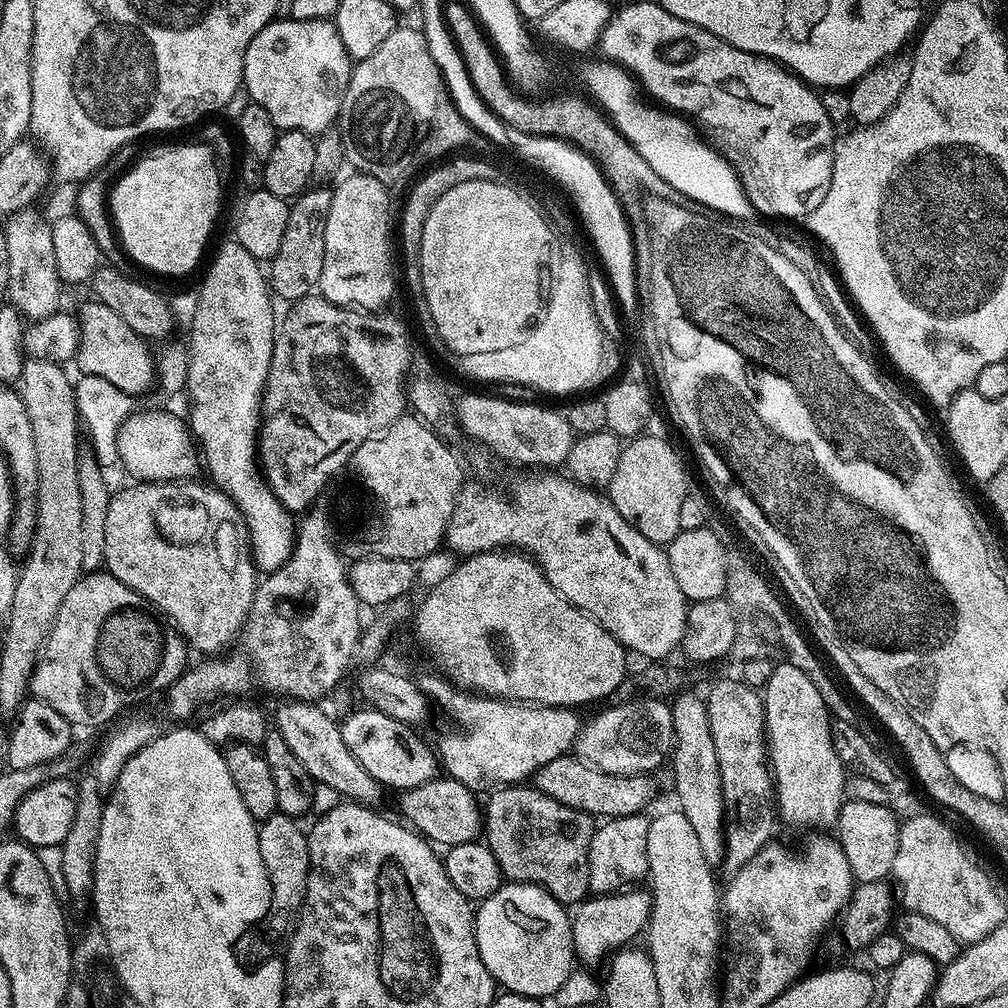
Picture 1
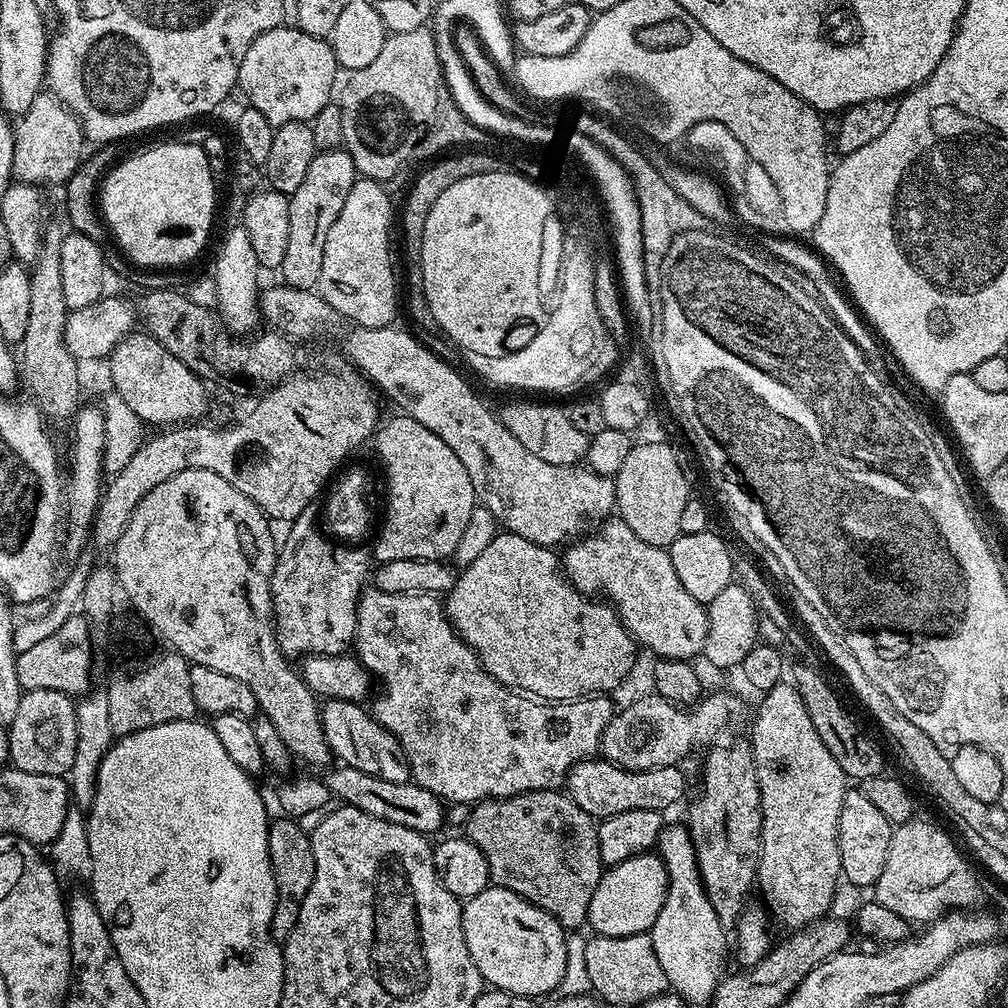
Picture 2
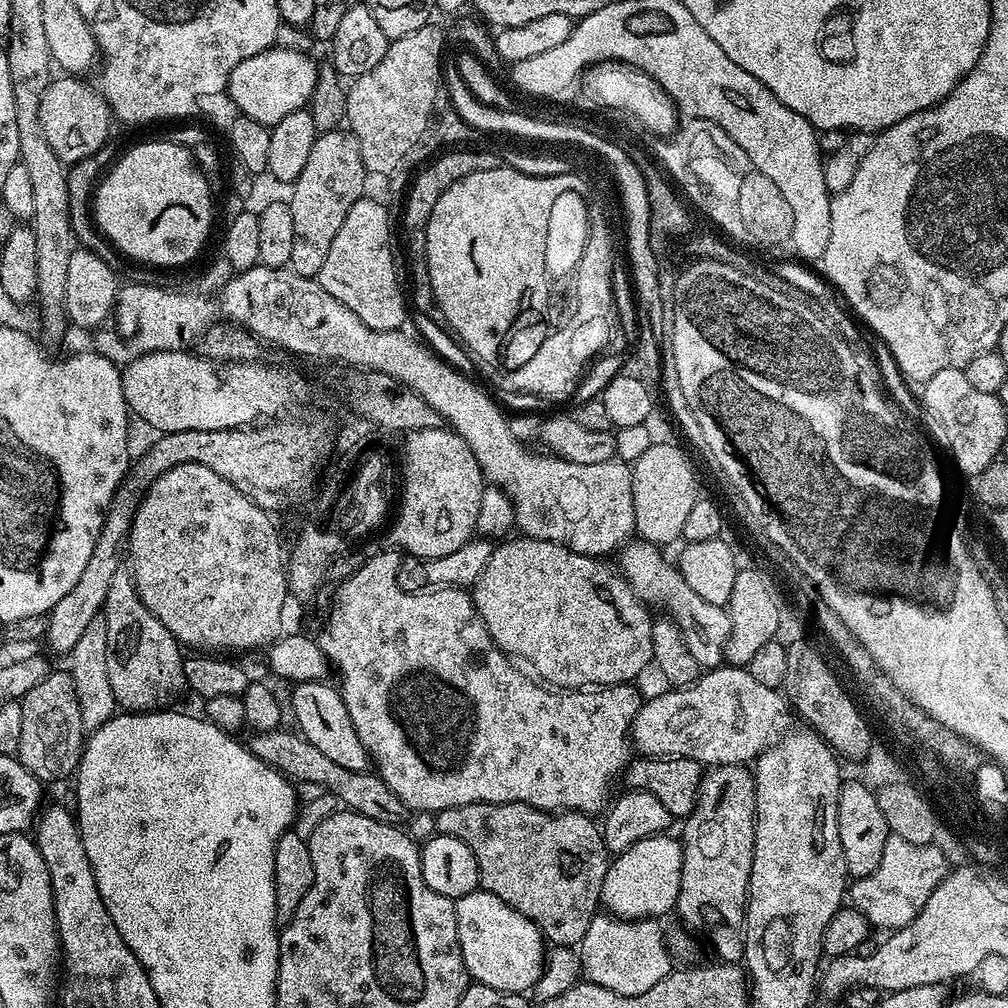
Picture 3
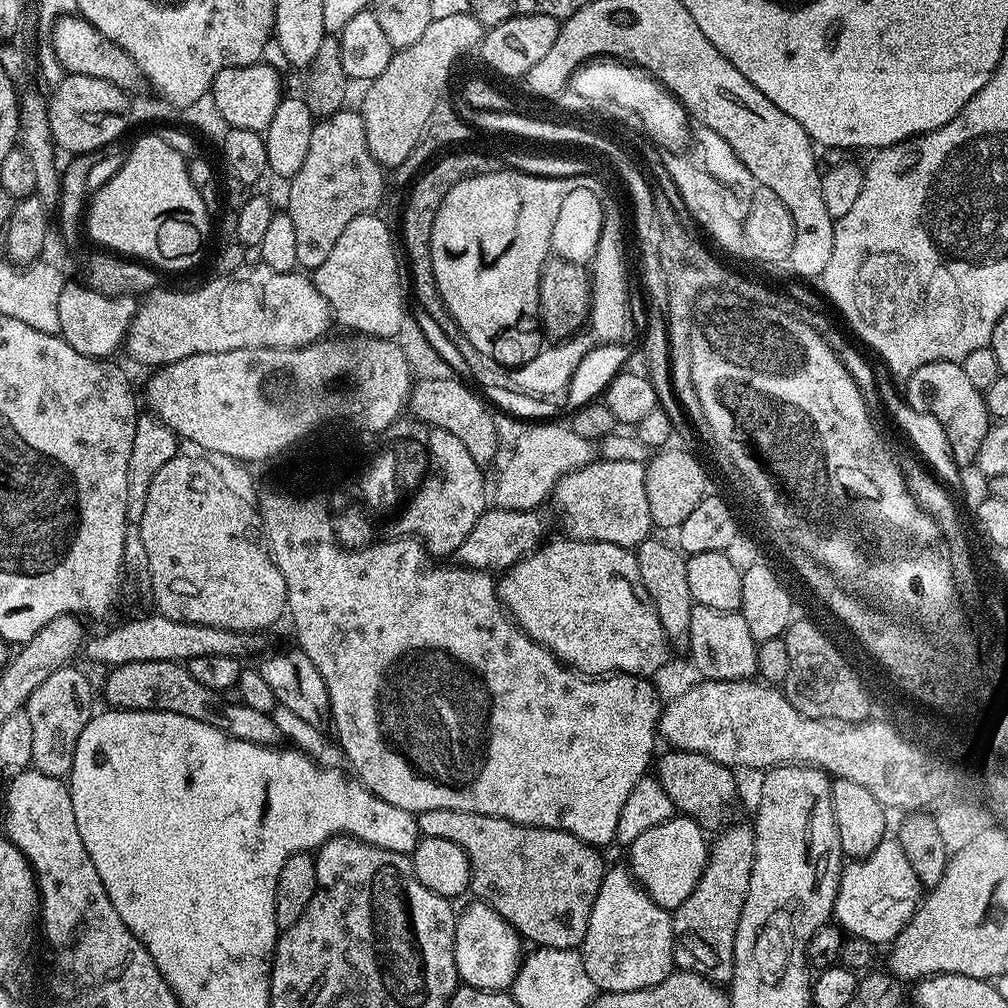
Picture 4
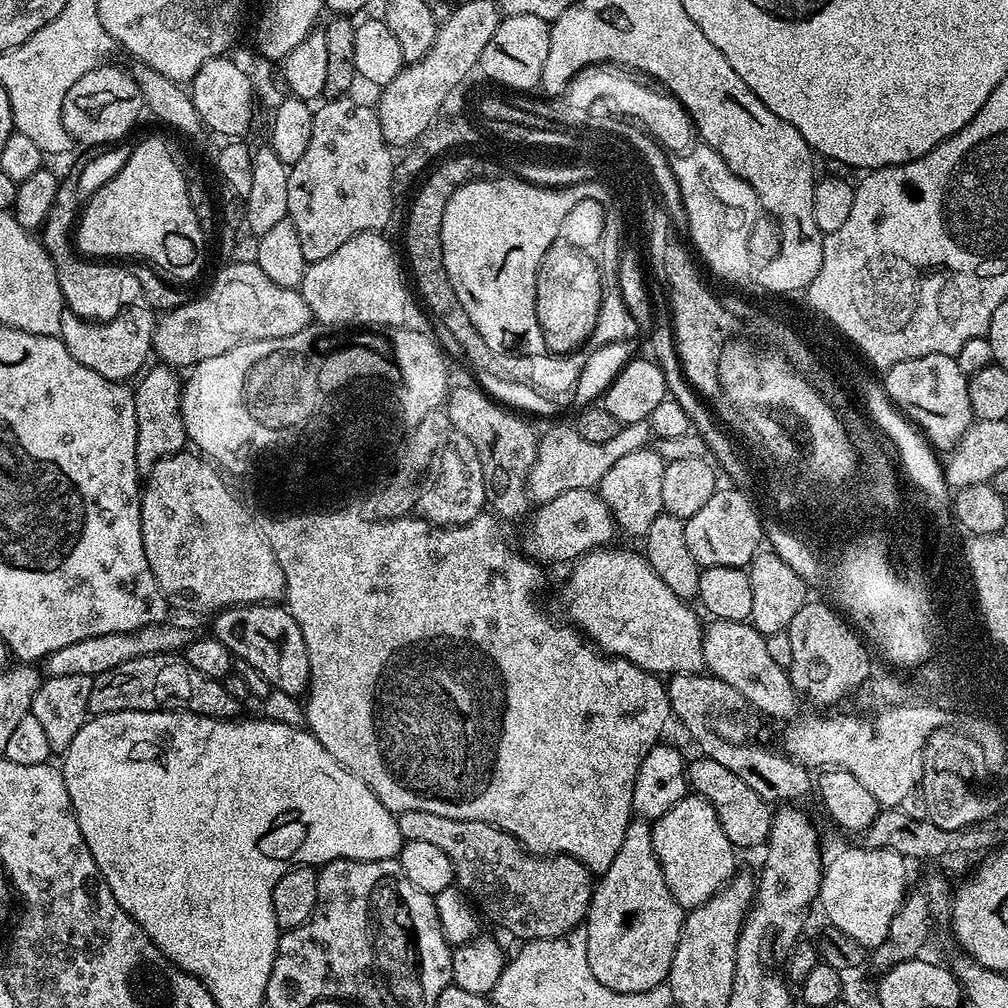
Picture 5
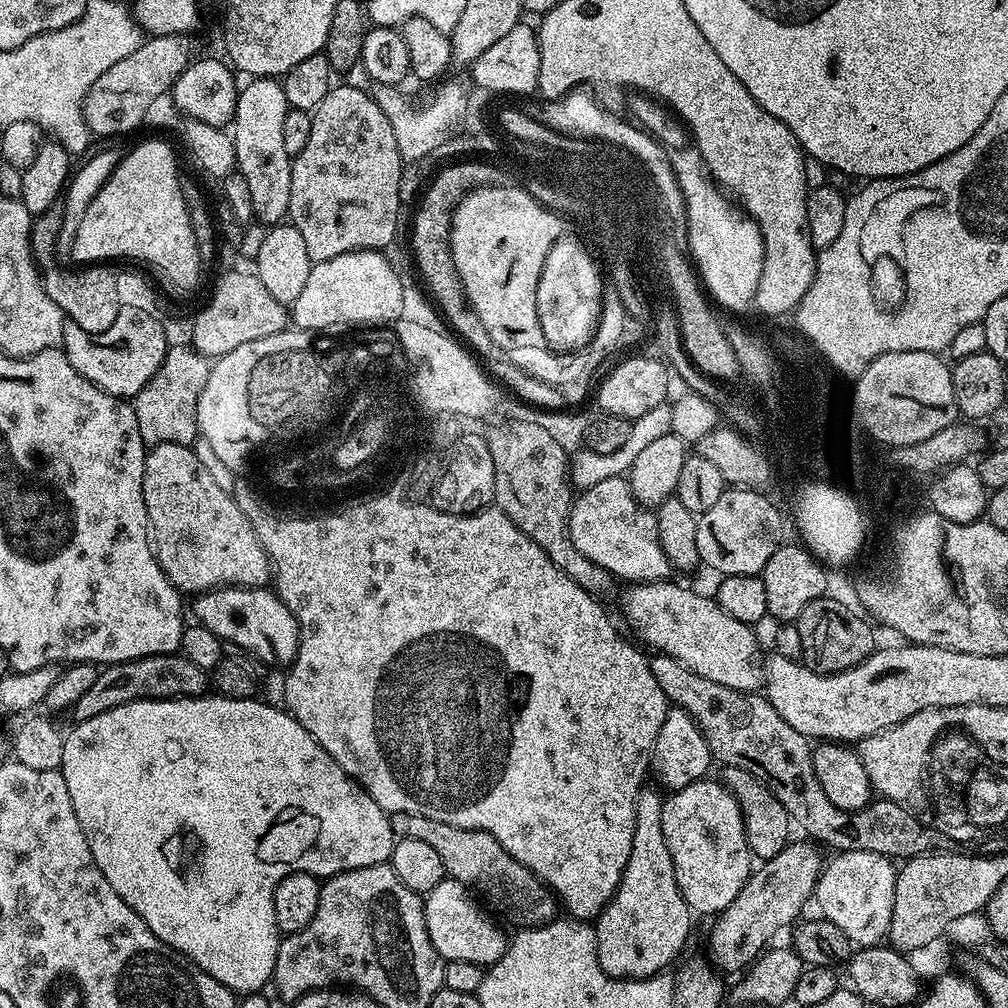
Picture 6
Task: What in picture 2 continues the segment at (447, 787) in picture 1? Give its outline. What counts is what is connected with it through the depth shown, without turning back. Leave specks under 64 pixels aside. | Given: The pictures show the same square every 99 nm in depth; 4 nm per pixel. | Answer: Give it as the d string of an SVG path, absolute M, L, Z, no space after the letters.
M332 766L325 772L328 773L323 773L322 779L331 795L349 808L362 810L362 814L374 814L374 818L382 818L382 822L394 822L394 826L406 826L425 834L433 834L444 824L445 801L415 782L386 782L386 778L347 766Z

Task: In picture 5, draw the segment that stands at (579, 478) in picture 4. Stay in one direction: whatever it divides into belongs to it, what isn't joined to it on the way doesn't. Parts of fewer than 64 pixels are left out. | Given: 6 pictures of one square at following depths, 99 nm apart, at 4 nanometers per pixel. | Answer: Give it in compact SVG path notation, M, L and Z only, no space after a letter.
M645 446L637 452L626 454L626 458L618 458L618 462L614 462L614 466L610 466L610 470L606 470L600 479L599 494L612 511L612 519L621 533L629 532L636 538L643 537L650 530L650 522L654 522L654 518L664 511L662 474L665 463L659 452Z

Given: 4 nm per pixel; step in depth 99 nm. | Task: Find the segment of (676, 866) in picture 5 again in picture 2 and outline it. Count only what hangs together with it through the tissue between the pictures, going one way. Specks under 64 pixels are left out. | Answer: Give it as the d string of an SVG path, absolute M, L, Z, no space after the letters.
M651 851L641 852L639 856L631 856L622 862L605 867L598 882L598 890L594 890L594 898L590 898L587 927L592 927L591 931L597 936L633 936L650 933L666 900L667 880L666 866L660 857Z

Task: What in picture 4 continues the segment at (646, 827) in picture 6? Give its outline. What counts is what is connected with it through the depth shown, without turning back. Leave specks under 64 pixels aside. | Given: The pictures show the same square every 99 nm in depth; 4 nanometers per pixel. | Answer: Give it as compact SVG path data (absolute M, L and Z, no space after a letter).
M609 867L602 878L598 898L594 898L594 910L590 910L590 926L586 926L586 938L582 955L586 974L600 992L629 992L658 986L674 971L672 959L673 913L658 906L632 877L627 867Z

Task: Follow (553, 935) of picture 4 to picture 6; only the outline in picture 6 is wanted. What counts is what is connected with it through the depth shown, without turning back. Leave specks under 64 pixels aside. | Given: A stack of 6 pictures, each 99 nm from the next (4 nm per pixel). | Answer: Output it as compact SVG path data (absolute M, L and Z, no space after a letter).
M394 812L389 815L388 821L396 840L414 838L418 842L428 843L442 861L444 875L449 881L457 880L458 883L473 888L468 889L473 893L481 892L485 900L483 903L497 917L505 916L510 923L516 924L517 929L541 928L543 924L550 924L557 919L558 901L555 895L545 888L529 868L519 864L500 845L498 838L482 830L470 830L450 826L450 822L438 822L438 818L422 818L422 814Z

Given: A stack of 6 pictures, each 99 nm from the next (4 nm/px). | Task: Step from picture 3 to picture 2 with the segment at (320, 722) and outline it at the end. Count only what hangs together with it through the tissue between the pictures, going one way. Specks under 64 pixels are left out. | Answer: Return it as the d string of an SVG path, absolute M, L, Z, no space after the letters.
M325 699L320 710L320 721L332 755L341 765L386 778L386 782L409 782L408 760L400 743L372 717L367 707L357 702Z

